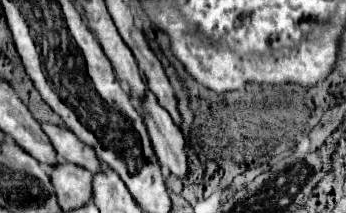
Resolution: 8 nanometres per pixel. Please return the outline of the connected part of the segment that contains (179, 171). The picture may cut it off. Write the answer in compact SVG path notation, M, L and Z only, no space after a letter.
M149 90L147 98L141 102L141 108L159 162L165 164L175 178L185 178L189 166L187 166L183 134L173 124L169 112L157 104L157 98Z

